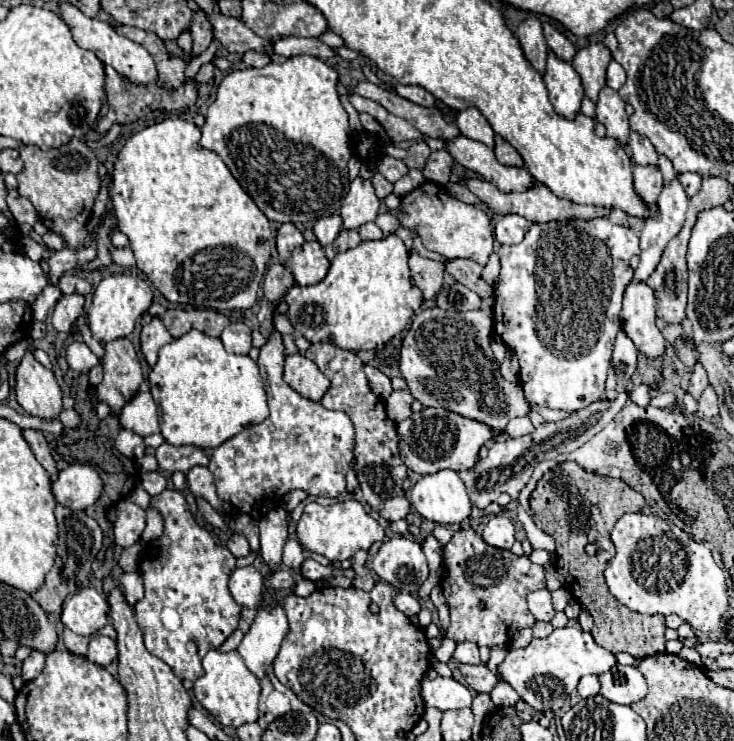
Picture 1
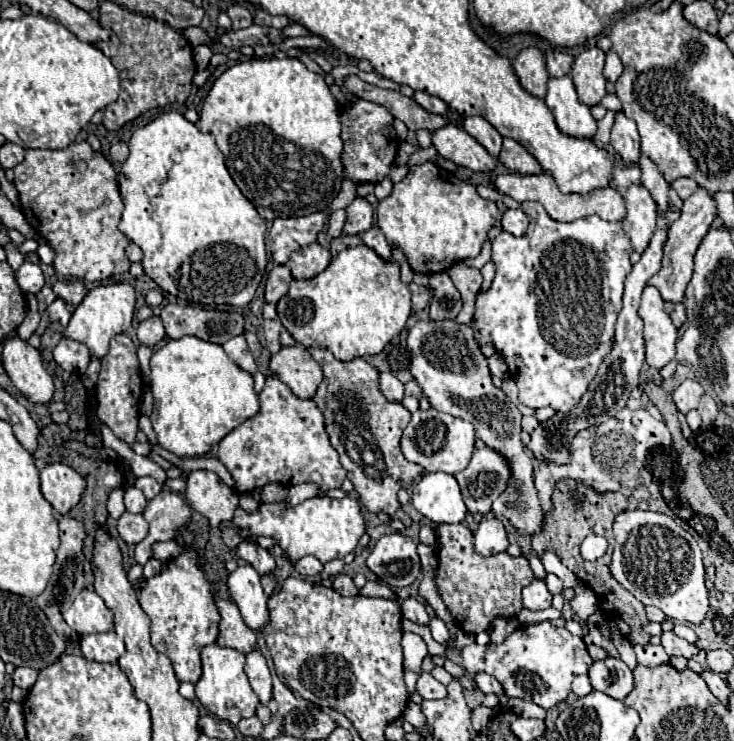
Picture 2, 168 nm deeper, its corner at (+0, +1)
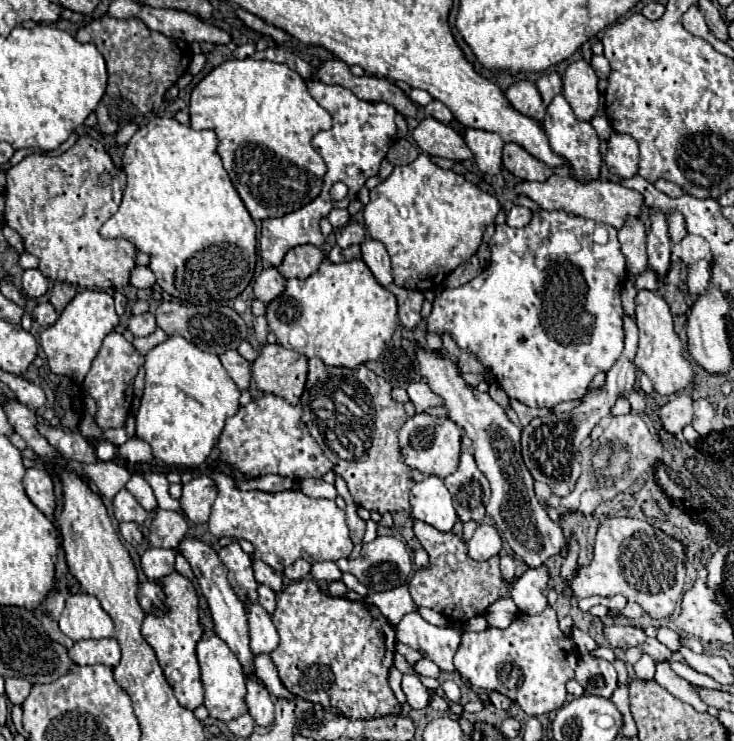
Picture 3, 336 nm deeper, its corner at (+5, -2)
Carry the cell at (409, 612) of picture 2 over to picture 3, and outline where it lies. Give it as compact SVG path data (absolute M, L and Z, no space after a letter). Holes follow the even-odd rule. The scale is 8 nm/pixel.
M408 613L396 625L396 641L420 651L426 659L432 659L442 671L454 671L454 655L460 647L462 627L434 627L426 623L420 613Z

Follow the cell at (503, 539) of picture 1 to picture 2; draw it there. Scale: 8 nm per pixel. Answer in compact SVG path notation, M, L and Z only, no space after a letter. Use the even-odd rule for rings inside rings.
M483 518L475 532L475 552L481 556L493 556L505 552L507 546L505 526L497 518Z

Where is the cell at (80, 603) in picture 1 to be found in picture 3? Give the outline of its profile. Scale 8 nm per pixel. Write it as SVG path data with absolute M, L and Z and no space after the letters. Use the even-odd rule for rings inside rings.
M76 593L66 599L66 607L60 615L60 629L72 641L104 639L112 637L114 623L94 595Z

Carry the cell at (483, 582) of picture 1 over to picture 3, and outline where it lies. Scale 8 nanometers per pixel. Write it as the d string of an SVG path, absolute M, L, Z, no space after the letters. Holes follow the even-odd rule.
M414 521L414 535L430 557L428 567L416 569L414 579L408 583L410 595L418 607L434 609L436 613L444 615L450 625L464 625L468 619L484 615L488 605L494 601L510 597L512 583L502 577L498 569L498 557L492 557L484 563L474 561L468 555L464 539L456 537L454 533L442 533L422 521Z

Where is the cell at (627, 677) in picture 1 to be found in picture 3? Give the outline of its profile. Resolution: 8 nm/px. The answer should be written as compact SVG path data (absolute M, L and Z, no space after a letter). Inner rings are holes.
M590 655L580 657L576 681L586 689L586 693L600 695L606 699L610 699L614 689L618 687L618 675L614 665L606 659L594 659Z

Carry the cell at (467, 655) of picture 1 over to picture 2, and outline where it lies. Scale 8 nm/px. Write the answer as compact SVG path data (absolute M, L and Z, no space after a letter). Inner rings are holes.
M551 620L519 626L501 644L489 642L485 646L479 646L477 642L473 642L471 646L463 648L461 658L463 668L469 674L491 674L505 688L507 696L531 700L545 710L563 702L571 692L573 678L579 674L587 674L589 666L593 664L585 642L573 636L567 628L553 626Z

